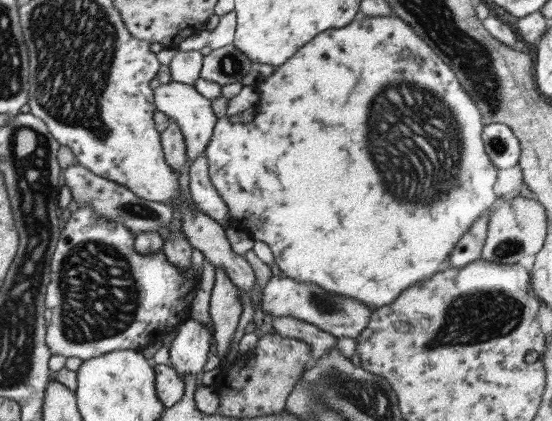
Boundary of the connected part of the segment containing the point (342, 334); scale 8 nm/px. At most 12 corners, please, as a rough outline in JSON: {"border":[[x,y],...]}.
{"border":[[270,275],[259,314],[290,316],[337,338],[368,325],[368,306]]}

